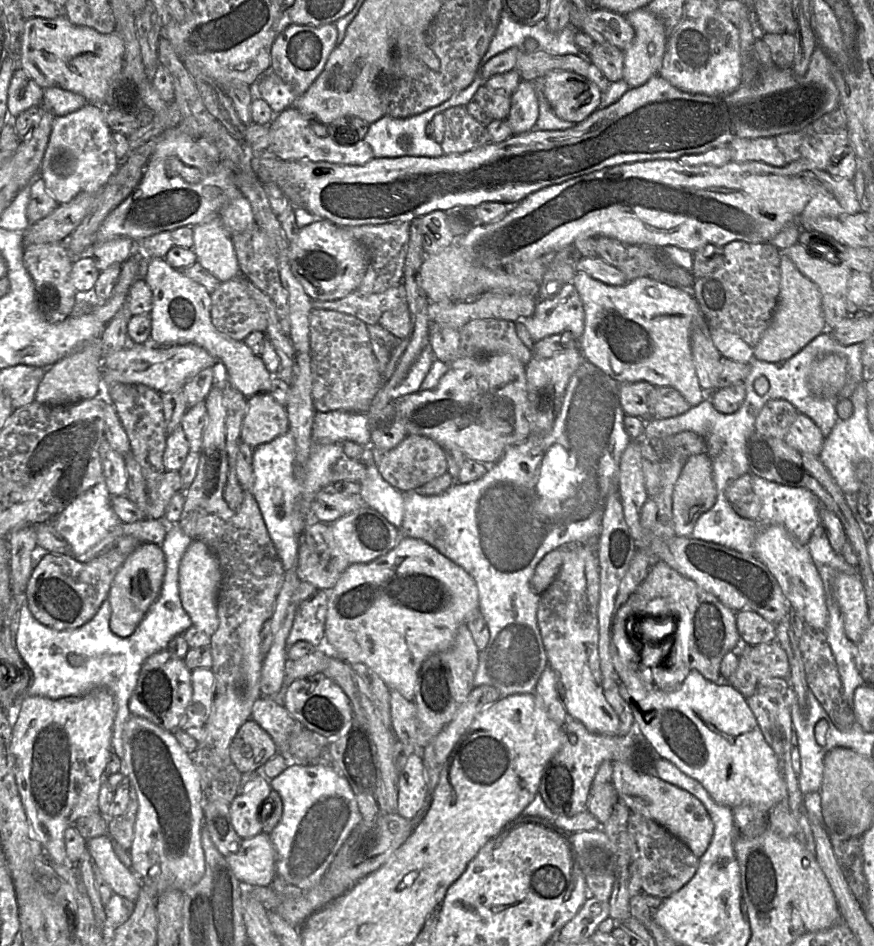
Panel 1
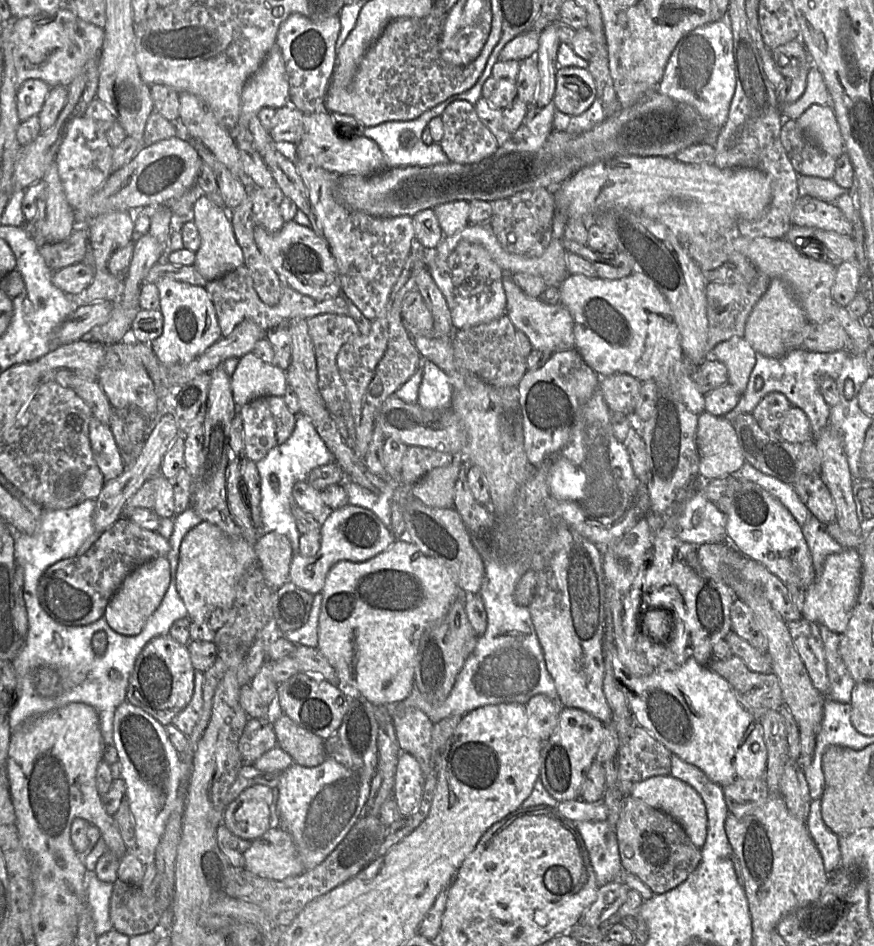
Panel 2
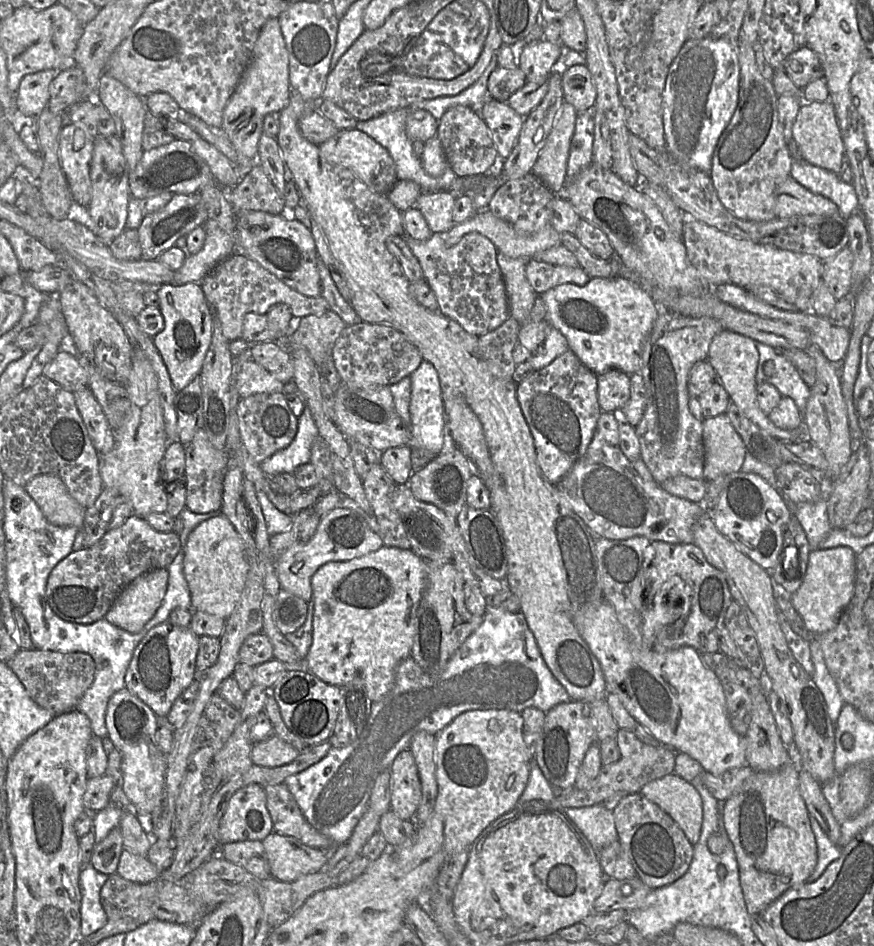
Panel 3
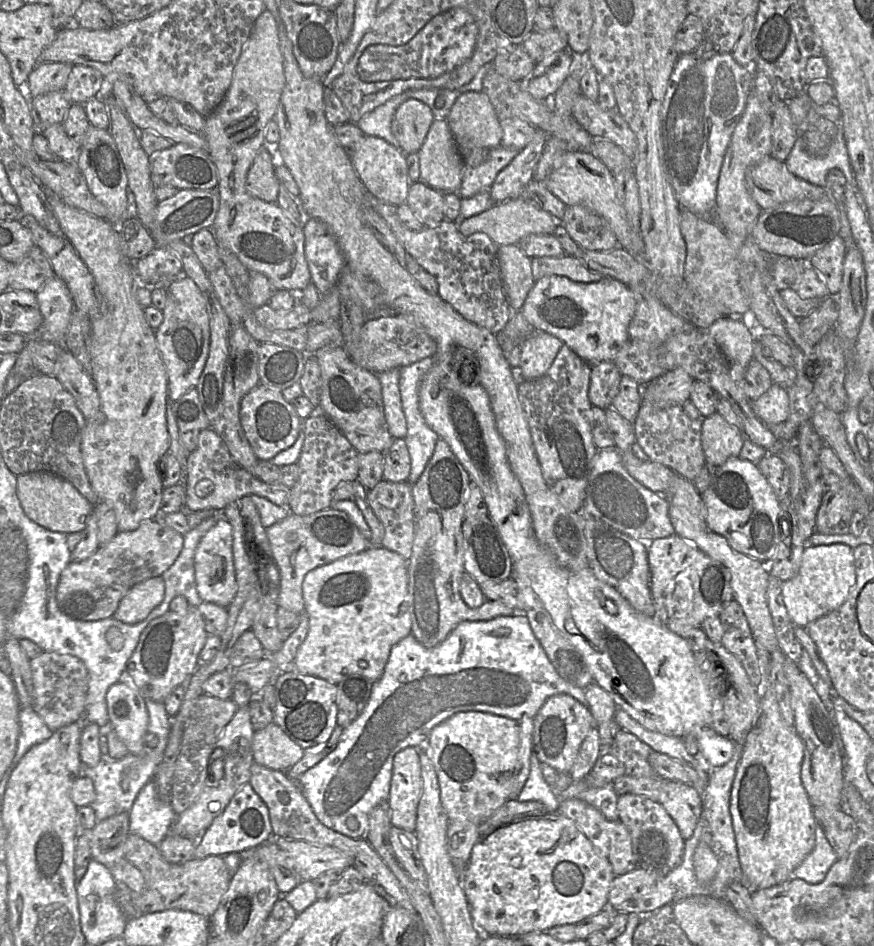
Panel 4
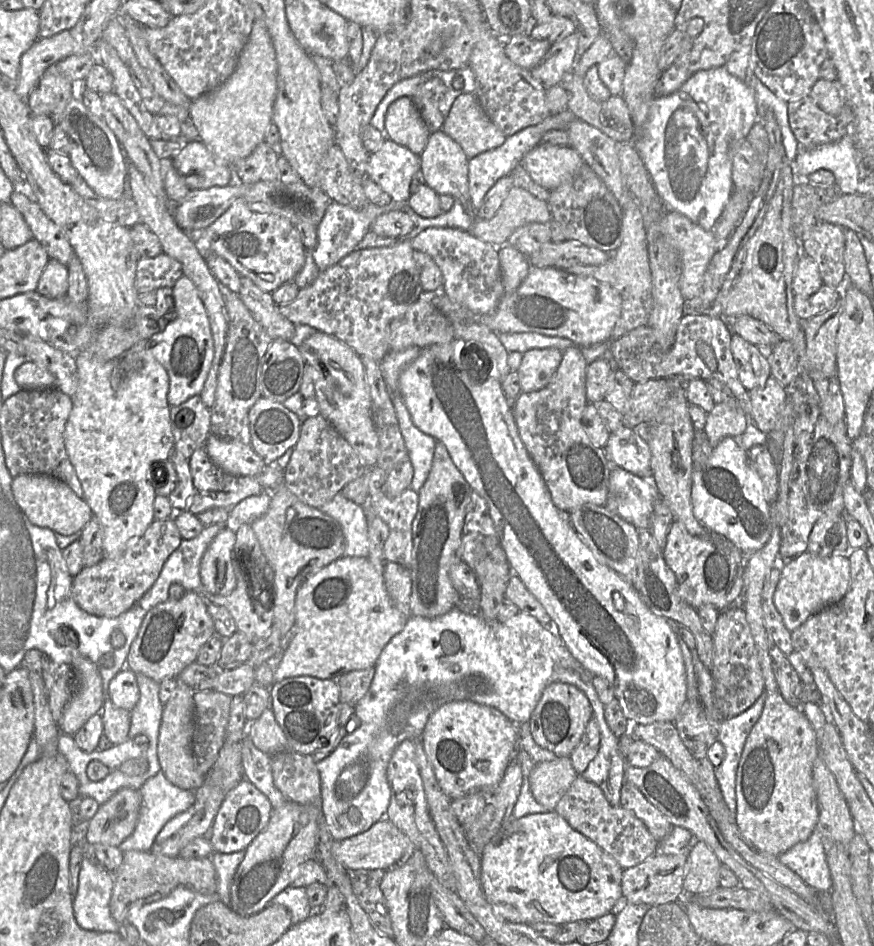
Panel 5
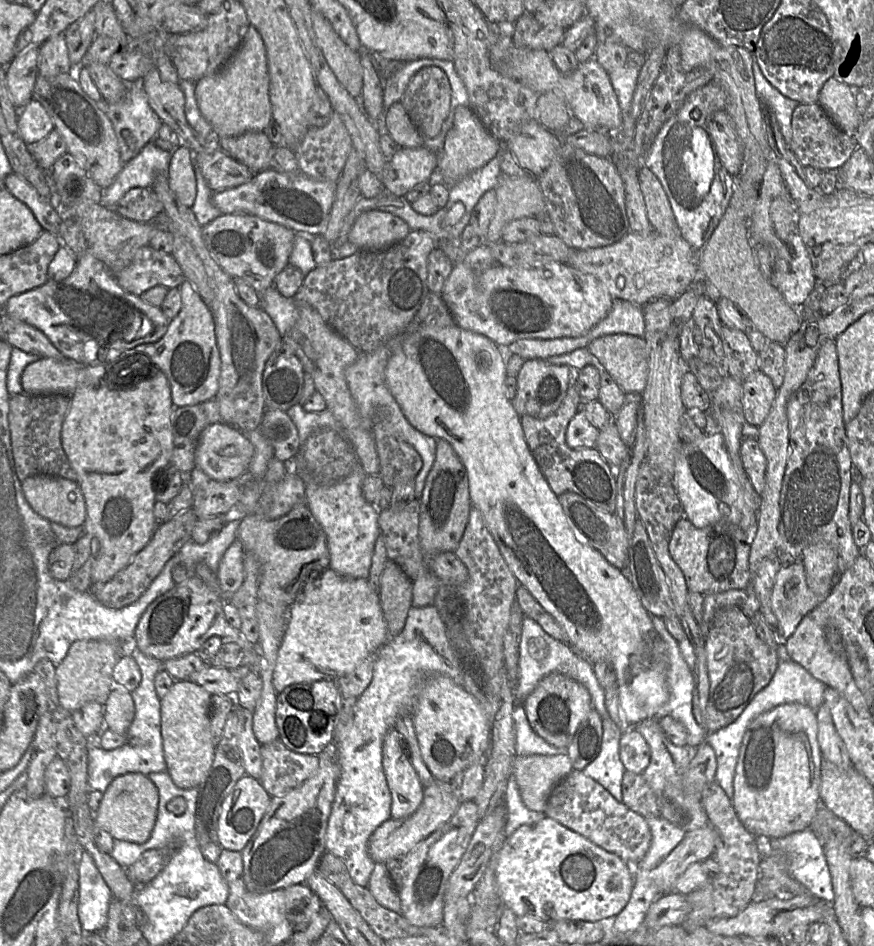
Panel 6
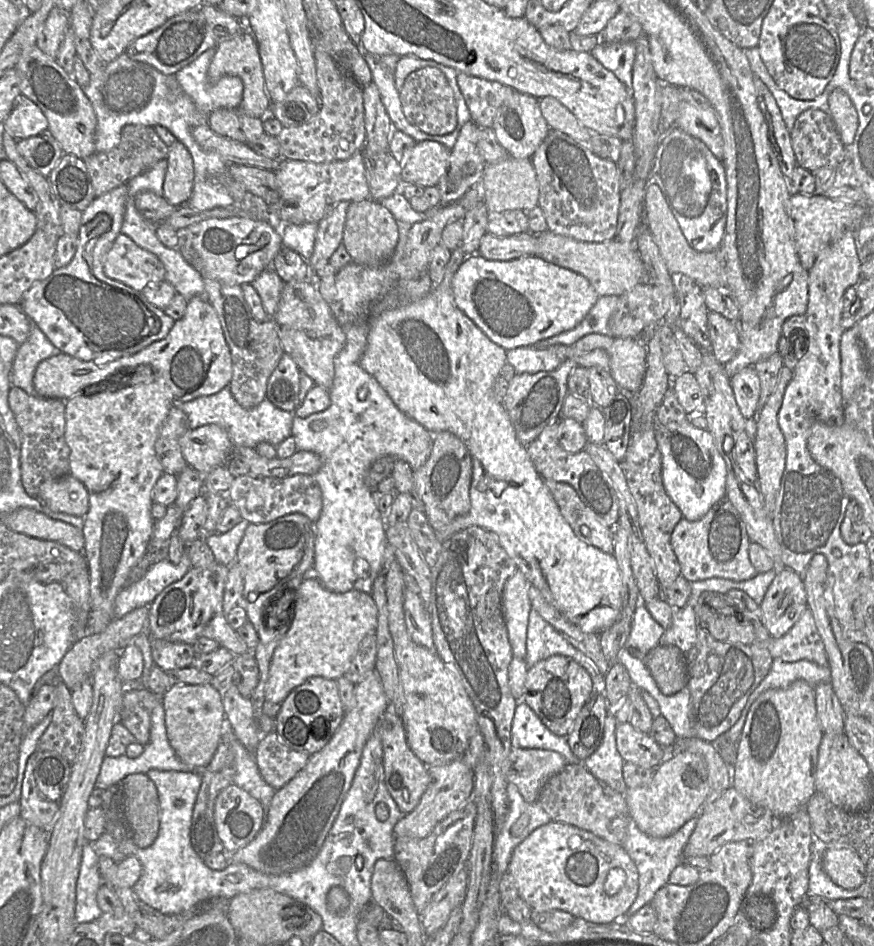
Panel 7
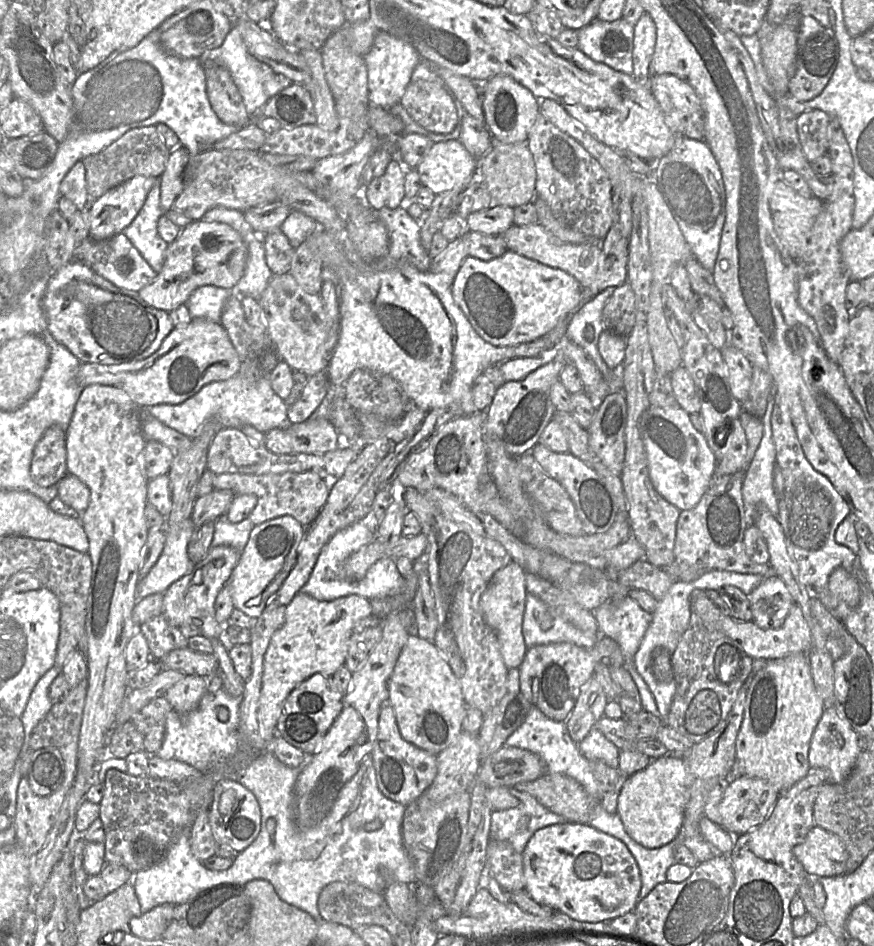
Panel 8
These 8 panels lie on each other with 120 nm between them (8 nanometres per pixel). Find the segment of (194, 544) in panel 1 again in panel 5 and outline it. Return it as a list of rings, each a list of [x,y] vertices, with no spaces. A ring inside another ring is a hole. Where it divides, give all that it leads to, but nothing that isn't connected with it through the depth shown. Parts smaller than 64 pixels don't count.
[[[227,525],[215,536],[200,563],[200,579],[205,592],[227,596],[236,587],[232,551],[236,535]]]

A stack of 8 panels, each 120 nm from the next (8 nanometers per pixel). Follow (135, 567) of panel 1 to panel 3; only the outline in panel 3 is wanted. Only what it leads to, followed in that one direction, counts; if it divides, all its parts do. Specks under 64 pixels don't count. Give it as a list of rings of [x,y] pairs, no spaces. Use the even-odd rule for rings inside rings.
[[[167,568],[140,575],[117,596],[104,618],[129,633],[138,633],[159,608],[167,582]]]

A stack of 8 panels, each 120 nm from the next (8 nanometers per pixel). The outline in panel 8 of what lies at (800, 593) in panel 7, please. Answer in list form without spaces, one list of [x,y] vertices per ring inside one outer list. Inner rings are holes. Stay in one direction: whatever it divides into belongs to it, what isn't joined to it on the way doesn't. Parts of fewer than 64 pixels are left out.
[[[775,575],[765,578],[747,597],[752,621],[765,630],[781,627],[795,604],[785,583]]]

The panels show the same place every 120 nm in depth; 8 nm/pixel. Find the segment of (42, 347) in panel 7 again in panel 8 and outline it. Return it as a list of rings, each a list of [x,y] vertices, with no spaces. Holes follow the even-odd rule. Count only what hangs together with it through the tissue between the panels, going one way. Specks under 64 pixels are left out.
[[[48,331],[40,337],[49,347],[50,359],[36,396],[38,399],[44,399],[44,395],[54,396],[52,424],[66,431],[76,403],[85,388],[79,384],[77,377],[81,362]]]

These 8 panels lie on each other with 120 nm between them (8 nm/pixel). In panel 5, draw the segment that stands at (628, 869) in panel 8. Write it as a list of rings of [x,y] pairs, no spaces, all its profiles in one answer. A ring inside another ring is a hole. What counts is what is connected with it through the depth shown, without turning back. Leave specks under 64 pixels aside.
[[[555,811],[539,814],[529,814],[519,819],[511,819],[498,831],[498,833],[485,845],[480,855],[481,882],[484,894],[496,913],[503,919],[513,923],[534,924],[551,923],[557,926],[575,921],[592,921],[612,911],[615,904],[622,898],[622,872],[621,866],[608,853],[603,851],[593,841],[574,830],[564,818]]]

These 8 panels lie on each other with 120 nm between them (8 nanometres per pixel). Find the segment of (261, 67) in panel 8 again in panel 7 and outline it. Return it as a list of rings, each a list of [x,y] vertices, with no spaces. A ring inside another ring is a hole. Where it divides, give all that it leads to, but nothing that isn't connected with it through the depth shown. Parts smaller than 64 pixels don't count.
[[[216,48],[207,49],[195,61],[174,74],[183,91],[193,100],[196,107],[206,115],[219,108],[238,107],[243,96],[243,82],[238,76],[227,75],[216,82],[209,82],[207,73],[215,53]]]

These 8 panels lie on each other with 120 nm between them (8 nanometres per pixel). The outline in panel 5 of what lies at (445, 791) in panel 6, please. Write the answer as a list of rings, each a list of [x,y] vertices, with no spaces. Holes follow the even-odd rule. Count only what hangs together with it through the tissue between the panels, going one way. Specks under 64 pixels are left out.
[[[383,818],[367,831],[353,837],[333,841],[331,852],[333,857],[347,870],[388,870],[402,863],[415,847],[412,841],[389,819]]]

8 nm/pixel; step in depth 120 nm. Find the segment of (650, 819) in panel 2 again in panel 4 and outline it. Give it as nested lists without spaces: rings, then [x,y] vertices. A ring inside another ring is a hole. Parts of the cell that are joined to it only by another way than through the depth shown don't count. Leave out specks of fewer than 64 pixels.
[[[623,794],[618,796],[617,814],[618,820],[626,826],[630,833],[636,868],[665,877],[681,863],[685,840],[680,835],[673,819],[660,803],[642,795]]]

